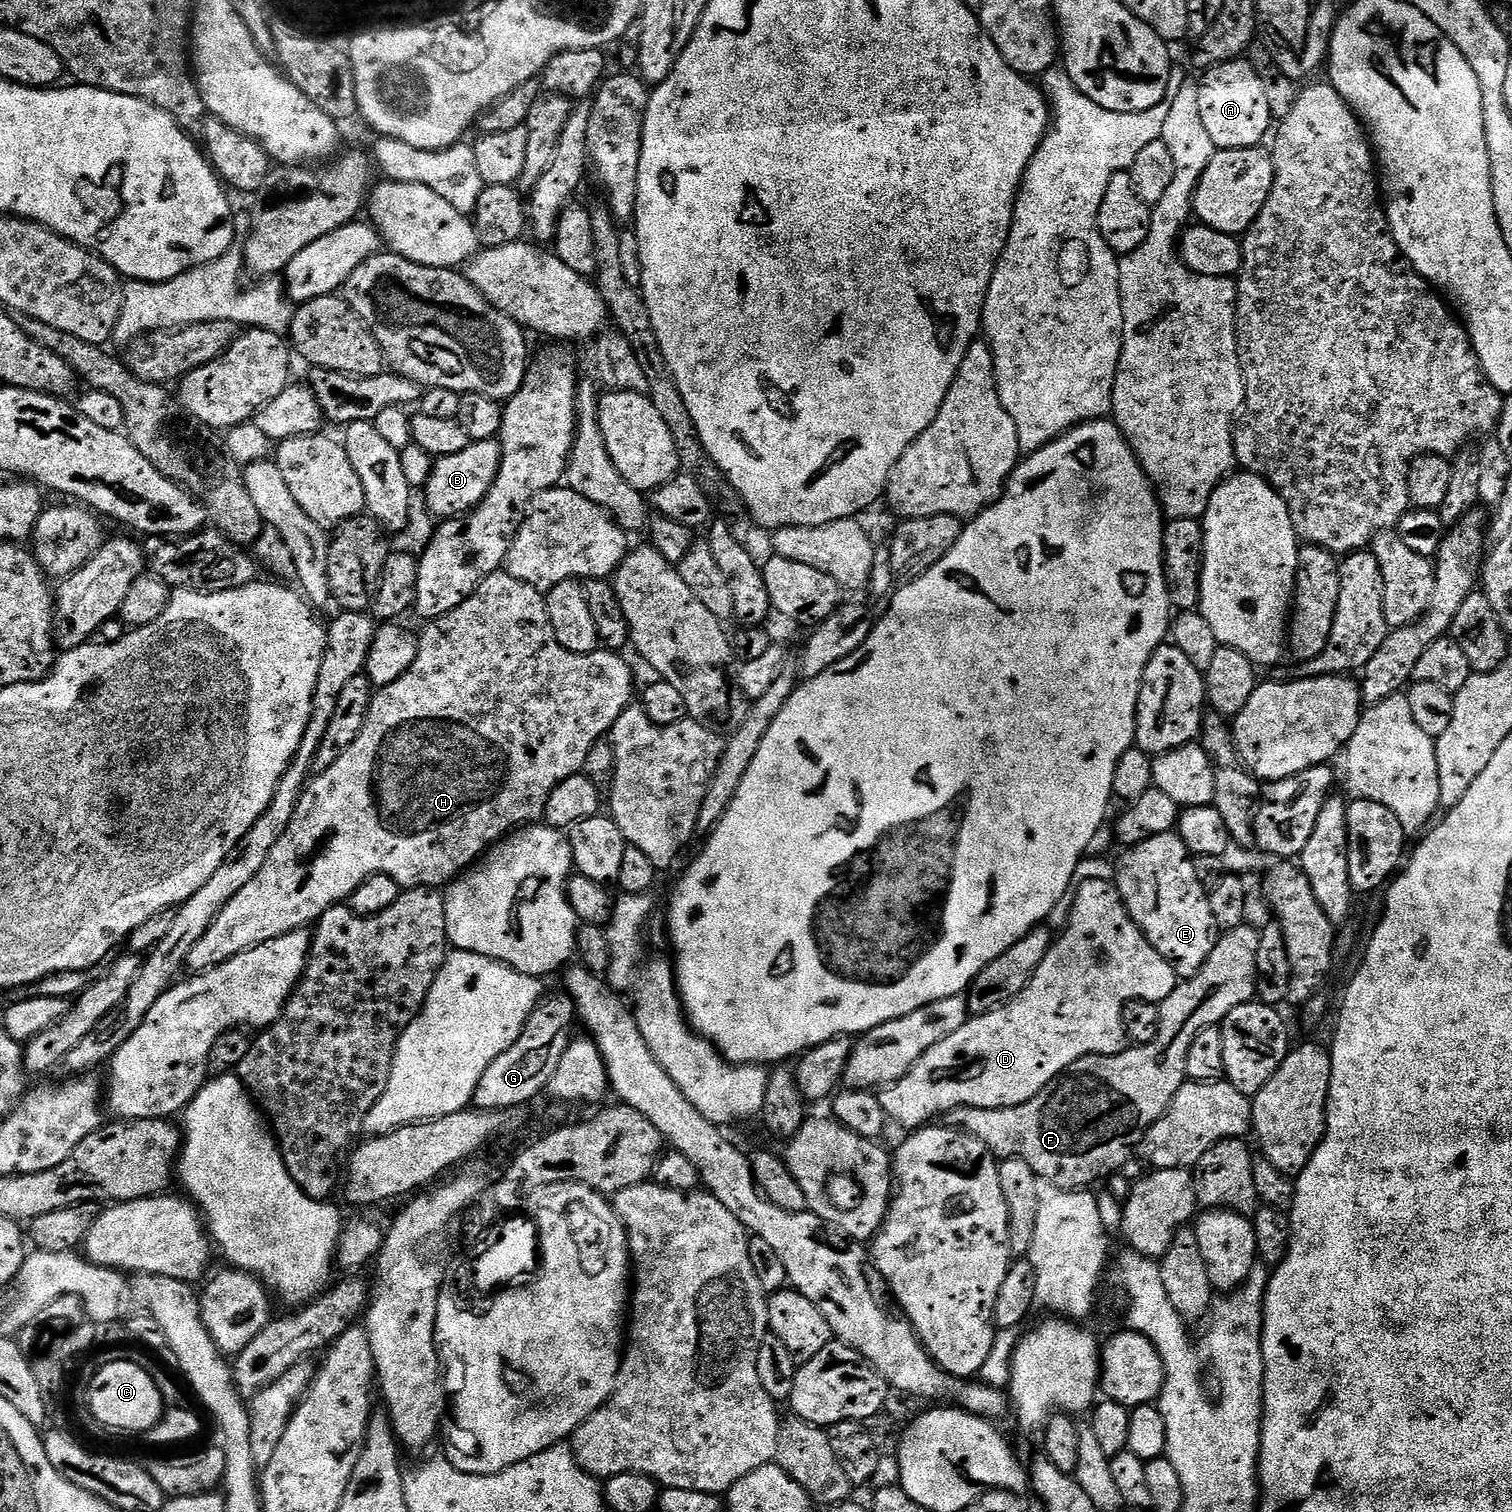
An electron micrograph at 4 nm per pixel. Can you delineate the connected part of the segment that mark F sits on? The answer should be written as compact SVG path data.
M1246 922L1239 924L1234 930L1223 933L1217 939L1214 950L1210 950L1210 958L1206 958L1206 962L1198 970L1198 974L1181 979L1176 985L1174 994L1170 994L1170 998L1163 1000L1160 1005L1160 1025L1158 1026L1158 1038L1154 1038L1154 1042L1149 1044L1141 1044L1139 1046L1125 1047L1123 1052L1114 1054L1113 1056L1087 1056L1078 1062L1070 1065L1065 1072L1061 1072L1058 1078L1054 1078L1045 1086L1038 1094L1034 1094L1034 1098L1030 1098L1030 1102L1019 1104L1018 1106L1010 1106L1009 1108L955 1108L952 1112L945 1112L942 1120L949 1128L958 1128L960 1131L970 1134L974 1138L978 1138L984 1143L992 1155L1000 1160L1008 1160L1012 1156L1022 1158L1022 1162L1027 1162L1030 1170L1034 1170L1034 1174L1042 1180L1048 1180L1054 1186L1059 1188L1075 1188L1077 1190L1088 1190L1096 1184L1100 1179L1111 1177L1113 1174L1121 1171L1120 1167L1127 1162L1131 1156L1134 1156L1134 1149L1139 1145L1141 1134L1153 1124L1158 1122L1158 1118L1170 1106L1170 1102L1174 1098L1174 1094L1178 1094L1178 1090L1186 1082L1186 1054L1190 1050L1190 1042L1194 1042L1194 1034L1198 1034L1198 1030L1203 1028L1215 1028L1223 1025L1224 1019L1230 1014L1230 1010L1234 1010L1243 1004L1253 1003L1256 996L1256 967L1258 966L1258 938L1259 931L1250 927Z

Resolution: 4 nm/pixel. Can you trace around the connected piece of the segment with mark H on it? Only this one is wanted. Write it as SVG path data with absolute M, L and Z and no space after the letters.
M501 570L490 574L482 581L474 590L474 594L470 594L461 604L454 610L450 610L444 616L440 616L437 620L425 623L423 625L424 633L419 633L418 639L418 654L414 658L414 666L410 666L410 670L406 670L406 674L402 674L402 678L398 678L398 682L390 682L390 686L379 689L372 697L372 705L364 719L362 726L362 734L358 734L358 738L354 738L354 746L350 746L342 754L342 758L338 758L338 762L334 762L334 766L330 766L330 770L313 775L308 783L304 786L304 793L300 796L298 806L294 810L294 818L290 818L290 826L286 826L286 834L282 834L282 838L278 838L278 846L274 846L274 850L270 850L270 858L266 858L266 863L262 866L262 870L258 870L258 874L254 874L254 878L250 878L250 882L246 882L246 886L242 886L242 890L238 890L238 894L234 894L234 898L230 898L230 902L226 902L226 906L222 906L222 910L218 914L218 918L214 918L214 922L210 926L210 930L206 930L206 934L202 934L202 938L198 938L198 942L194 945L194 950L190 950L186 961L186 968L189 973L199 974L208 971L209 968L217 968L222 962L226 962L231 956L237 956L240 952L250 950L254 946L262 946L262 942L270 942L274 938L282 938L282 934L290 934L299 928L308 928L313 922L319 920L322 913L328 908L332 908L335 904L343 904L347 901L350 894L354 894L354 890L366 882L368 876L378 874L386 874L390 878L394 878L394 882L400 884L401 889L409 888L440 888L447 886L457 879L465 870L473 867L489 851L490 846L497 842L503 841L513 830L519 829L521 826L531 826L537 822L543 821L544 811L546 810L546 802L550 798L550 794L562 782L566 782L566 778L571 776L581 775L584 771L584 763L586 762L586 754L590 754L590 746L594 746L594 742L605 739L611 733L614 722L618 722L618 718L628 709L629 704L633 703L632 696L632 668L623 659L623 655L609 652L607 650L597 650L595 652L587 652L586 654L574 654L570 650L566 650L566 646L562 646L556 640L554 634L554 626L550 626L550 614L548 613L548 601L545 593L540 592L534 586L530 586L526 582L518 582L518 578L514 578L506 570Z

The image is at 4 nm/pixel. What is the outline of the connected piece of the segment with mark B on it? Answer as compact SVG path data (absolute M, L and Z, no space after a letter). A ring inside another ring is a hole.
M473 440L459 454L441 456L433 463L432 473L422 487L424 500L436 518L451 518L476 508L482 498L494 486L494 478L500 469L500 442L494 440Z

